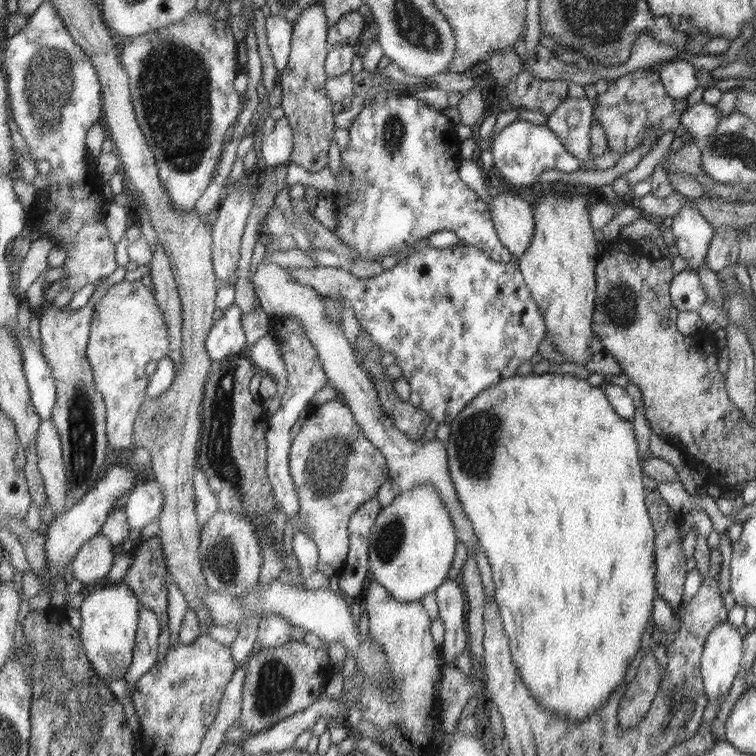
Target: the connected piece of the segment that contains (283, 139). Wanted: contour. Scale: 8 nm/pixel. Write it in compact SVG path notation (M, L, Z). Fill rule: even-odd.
M286 117L276 121L274 132L262 140L260 166L267 169L288 166L293 150L293 131Z

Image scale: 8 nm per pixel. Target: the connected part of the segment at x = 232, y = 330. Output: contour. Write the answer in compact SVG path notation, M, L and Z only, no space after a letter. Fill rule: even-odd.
M232 305L223 311L221 318L210 329L205 346L214 362L247 351L242 315L241 308Z

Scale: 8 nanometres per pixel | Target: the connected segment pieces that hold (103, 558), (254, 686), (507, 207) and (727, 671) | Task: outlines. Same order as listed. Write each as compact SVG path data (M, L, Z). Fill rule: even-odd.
M101 532L98 533L73 558L74 576L82 584L100 582L108 576L114 558L113 544Z
M290 641L283 646L262 647L258 654L252 654L246 662L246 677L241 698L239 724L244 732L256 734L272 728L284 720L310 706L324 684L328 674L334 674L326 648L310 648L304 641Z
M510 192L500 193L490 201L490 214L502 242L520 258L533 242L534 208Z
M726 621L710 632L703 647L700 666L704 692L710 703L716 706L716 698L720 698L722 702L724 696L728 696L736 676L741 672L742 658L743 639L734 625Z

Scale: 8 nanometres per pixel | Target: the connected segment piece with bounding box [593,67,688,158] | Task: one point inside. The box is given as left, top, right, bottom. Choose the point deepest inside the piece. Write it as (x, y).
(633, 102)

